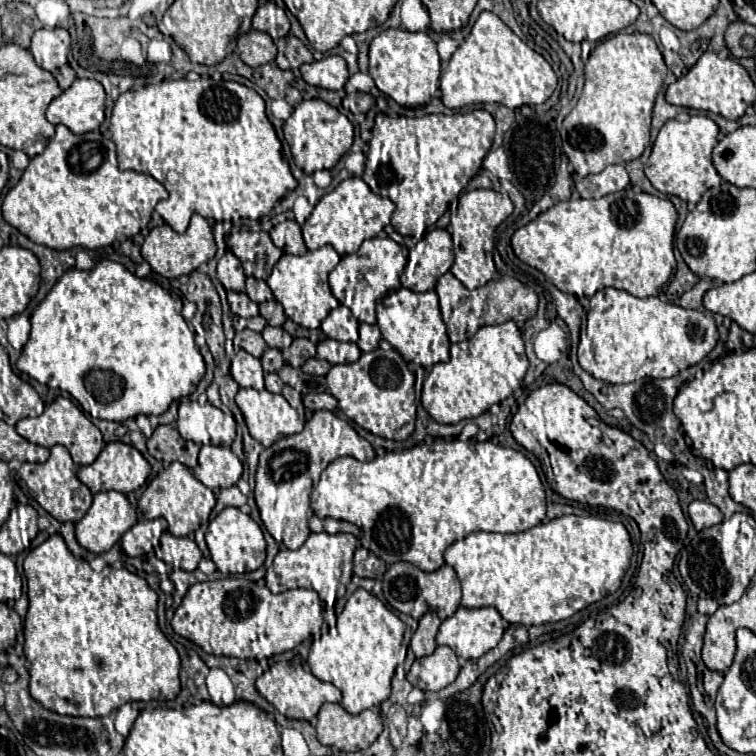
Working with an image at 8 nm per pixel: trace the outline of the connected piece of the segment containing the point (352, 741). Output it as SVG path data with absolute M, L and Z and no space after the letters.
M324 704L318 712L318 740L344 752L366 750L382 732L382 716L378 710L348 714L340 704Z

